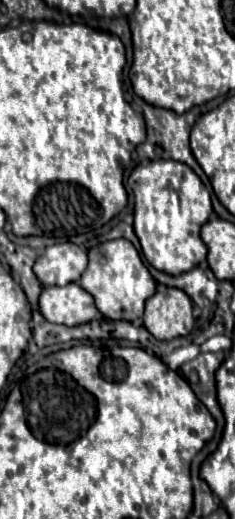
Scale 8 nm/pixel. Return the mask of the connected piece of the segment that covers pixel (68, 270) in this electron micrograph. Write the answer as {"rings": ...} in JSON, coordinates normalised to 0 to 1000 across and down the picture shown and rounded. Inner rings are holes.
{"rings":[[[281,464],[281,468],[238,468],[196,476],[187,487],[153,499],[145,522],[187,553],[289,549],[340,538],[366,511],[374,511],[366,484]]]}

